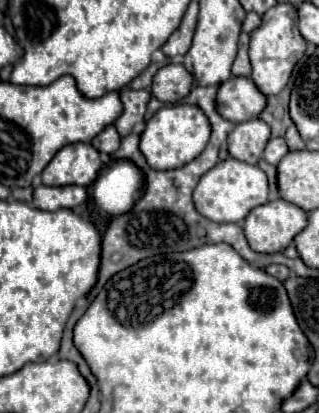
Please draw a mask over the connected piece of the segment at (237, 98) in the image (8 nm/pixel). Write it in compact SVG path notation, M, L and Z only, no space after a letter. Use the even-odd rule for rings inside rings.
M231 78L219 86L216 104L223 118L237 124L257 118L267 98L255 88L251 78Z

